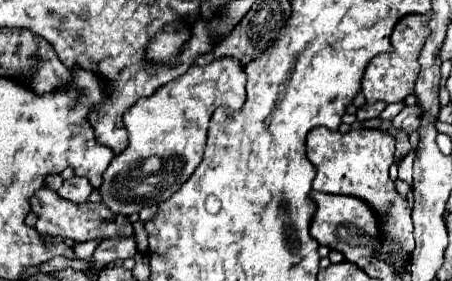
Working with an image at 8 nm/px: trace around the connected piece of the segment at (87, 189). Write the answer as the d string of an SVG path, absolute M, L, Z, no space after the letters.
M72 177L72 179L66 179L64 185L58 189L58 195L72 201L72 203L84 203L88 201L88 195L92 193L92 185L86 177Z

